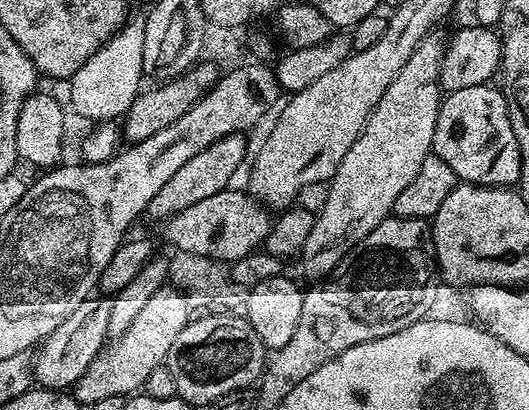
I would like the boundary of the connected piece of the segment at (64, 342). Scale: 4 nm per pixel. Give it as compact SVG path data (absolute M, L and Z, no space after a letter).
M90 297L82 301L82 305L78 305L78 309L74 309L74 313L70 313L70 317L66 317L66 321L62 321L62 325L54 329L54 333L47 335L42 346L35 352L35 382L49 391L67 392L75 388L82 373L90 369L90 361L94 361L94 357L98 357L98 353L109 342L108 326L111 312L111 298Z

